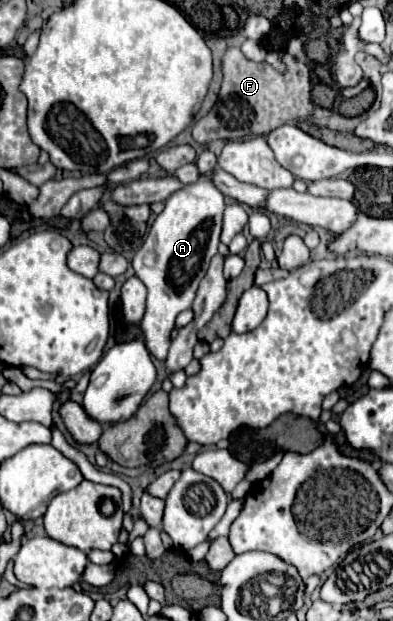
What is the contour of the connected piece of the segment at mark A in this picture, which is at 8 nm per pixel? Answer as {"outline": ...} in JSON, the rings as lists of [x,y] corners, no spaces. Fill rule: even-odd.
{"outline":[[[203,150],[197,156],[199,180],[173,192],[165,202],[165,210],[155,218],[143,246],[133,258],[133,268],[137,278],[147,286],[147,308],[139,324],[145,346],[157,360],[167,358],[171,344],[171,332],[175,328],[175,318],[179,312],[191,308],[197,286],[205,276],[211,258],[217,254],[225,196],[213,184],[213,174],[217,170],[217,156],[211,150]],[[147,260],[153,260],[149,266]]]}

